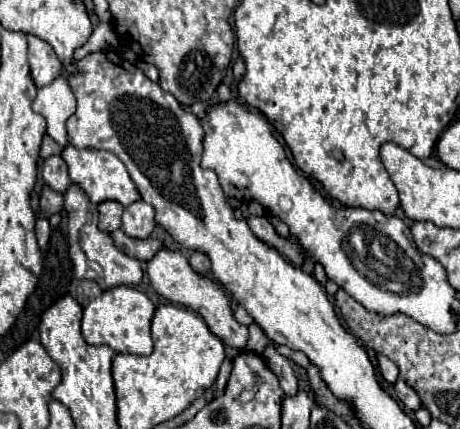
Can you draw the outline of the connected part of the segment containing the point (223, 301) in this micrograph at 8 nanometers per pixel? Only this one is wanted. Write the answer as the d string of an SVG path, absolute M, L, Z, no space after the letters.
M160 247L156 251L156 255L146 263L146 273L150 277L150 283L154 287L154 291L158 295L162 295L164 299L178 303L186 309L196 311L208 325L208 329L228 347L236 347L236 349L244 349L246 341L248 341L248 327L240 325L234 319L234 313L230 309L230 299L228 293L212 279L208 277L200 277L198 273L194 273L194 269L190 267L188 259L174 249L168 247Z

